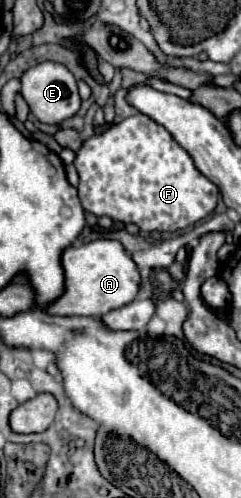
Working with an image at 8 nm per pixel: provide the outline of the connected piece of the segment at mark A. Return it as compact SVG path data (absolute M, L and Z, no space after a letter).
M98 239L84 245L72 245L62 255L62 267L66 275L66 291L48 307L48 313L52 315L102 317L108 311L132 303L142 287L140 271L120 241Z

